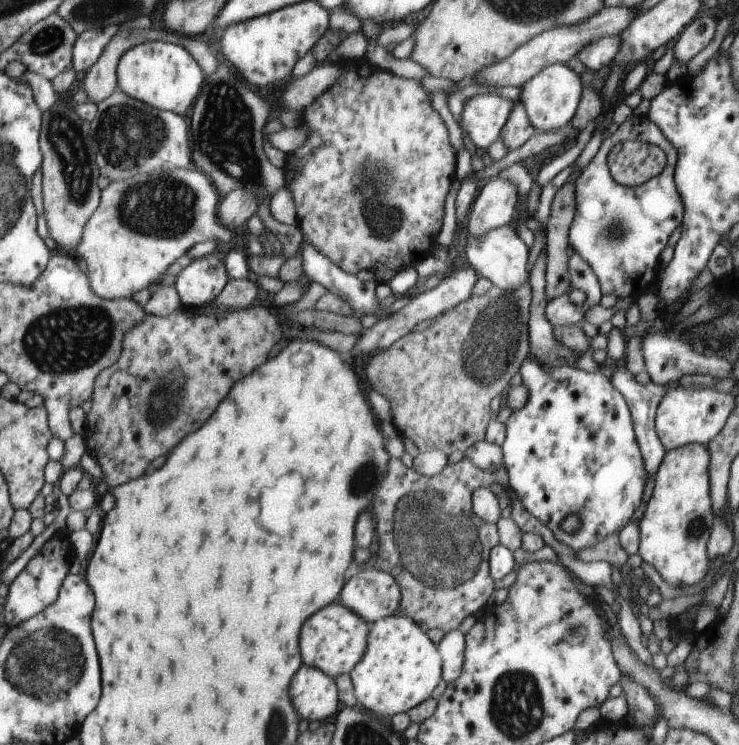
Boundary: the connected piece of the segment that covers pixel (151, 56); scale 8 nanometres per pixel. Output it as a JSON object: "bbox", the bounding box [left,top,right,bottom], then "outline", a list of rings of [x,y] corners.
{"bbox":[117,40,205,115],"outline":[[[161,40],[148,41],[127,50],[117,65],[117,83],[130,98],[158,110],[184,115],[202,90],[205,72],[182,45]]]}

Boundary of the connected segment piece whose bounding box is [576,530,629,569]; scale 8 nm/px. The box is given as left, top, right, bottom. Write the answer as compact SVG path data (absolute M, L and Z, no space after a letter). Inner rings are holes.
M620 530L614 532L614 534L610 534L608 538L604 538L602 542L598 542L592 548L580 549L576 555L580 560L585 562L606 561L613 567L621 569L622 566L627 564L629 555L622 548L619 536Z

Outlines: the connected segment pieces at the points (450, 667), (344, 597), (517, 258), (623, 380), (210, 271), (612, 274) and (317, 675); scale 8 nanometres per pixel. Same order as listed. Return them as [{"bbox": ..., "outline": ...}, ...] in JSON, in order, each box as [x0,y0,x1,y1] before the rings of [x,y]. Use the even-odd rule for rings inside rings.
[{"bbox":[437,630,465,683],"outline":[[[458,630],[445,633],[437,649],[442,659],[442,678],[447,683],[454,682],[462,672],[465,635]]]},{"bbox":[340,566,401,625],"outline":[[[366,566],[352,575],[340,592],[340,604],[369,625],[399,612],[401,590],[396,579],[376,566]]]},{"bbox":[465,225,529,292],"outline":[[[510,225],[496,228],[496,230],[490,230],[490,232],[488,232],[486,236],[482,236],[482,238],[472,238],[472,236],[468,234],[465,252],[465,262],[468,262],[473,268],[476,268],[480,277],[490,280],[493,286],[512,292],[512,290],[520,288],[520,284],[529,282],[529,248],[522,242],[522,239]]]},{"bbox":[605,362,669,484],"outline":[[[608,362],[605,367],[609,371],[608,375],[611,379],[611,383],[622,393],[624,396],[626,404],[628,404],[632,422],[634,423],[634,432],[636,435],[636,440],[638,441],[638,446],[640,447],[640,454],[642,454],[642,460],[644,460],[644,468],[648,472],[646,476],[646,484],[648,479],[656,474],[660,463],[662,462],[663,456],[666,454],[666,450],[655,429],[655,418],[658,405],[662,400],[662,397],[669,390],[666,385],[660,385],[649,383],[640,384],[634,379],[634,375],[624,368],[618,368],[616,362]]]},{"bbox":[175,254,229,310],"outline":[[[216,254],[193,259],[193,261],[177,275],[175,288],[178,291],[182,307],[190,310],[213,301],[229,278],[226,266]]]},{"bbox":[568,115,684,300],"outline":[[[631,115],[613,134],[606,136],[596,156],[576,178],[576,214],[568,232],[568,244],[571,252],[580,254],[588,262],[590,270],[598,278],[603,296],[616,296],[617,300],[625,297],[638,299],[656,284],[662,269],[660,254],[684,218],[684,203],[674,182],[676,162],[676,148],[666,140],[662,130],[648,115]],[[631,139],[655,144],[667,156],[667,165],[659,175],[633,187],[618,184],[608,168],[610,148]]]},{"bbox":[290,664,340,726],"outline":[[[304,664],[292,678],[290,698],[301,720],[307,720],[312,726],[334,716],[340,704],[335,678]]]}]

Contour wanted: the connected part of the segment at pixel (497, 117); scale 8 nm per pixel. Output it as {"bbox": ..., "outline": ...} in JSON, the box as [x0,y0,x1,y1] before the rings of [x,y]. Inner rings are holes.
{"bbox":[460,93,516,152],"outline":[[[496,93],[478,94],[465,102],[460,126],[480,152],[498,140],[516,103]]]}

